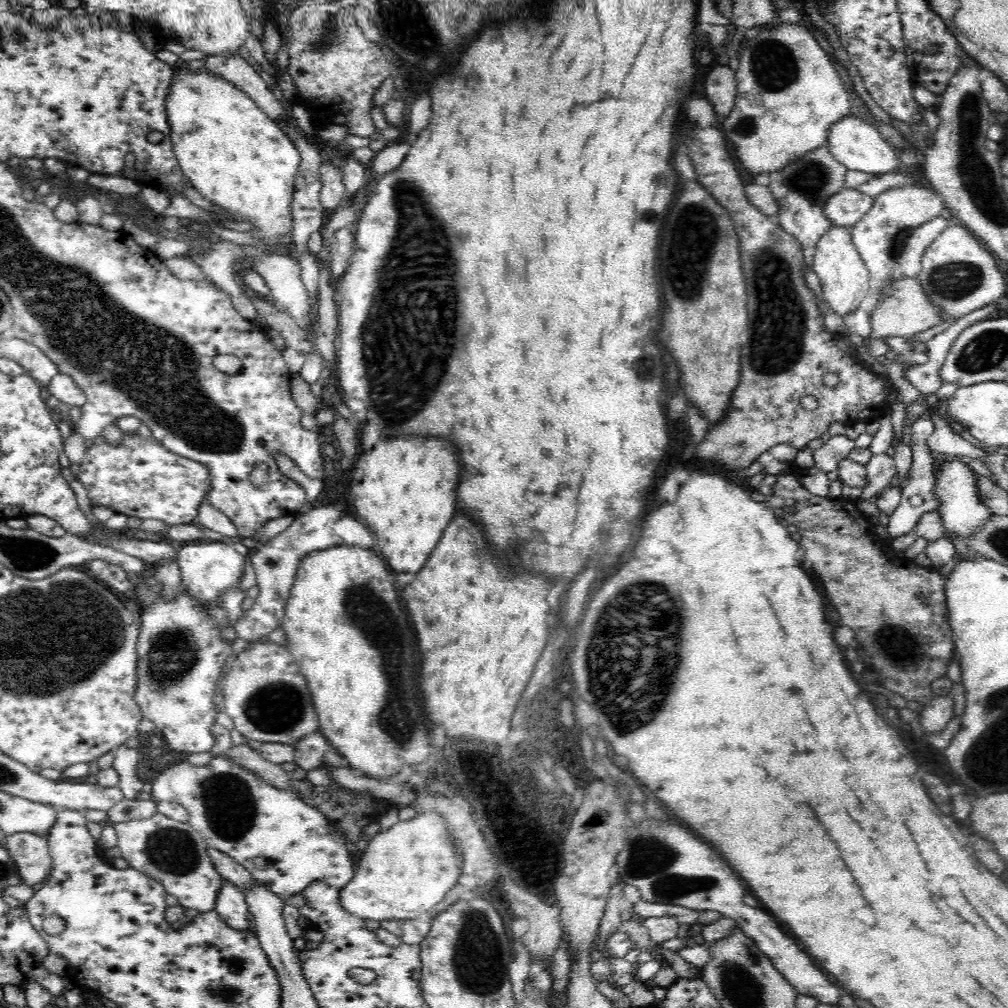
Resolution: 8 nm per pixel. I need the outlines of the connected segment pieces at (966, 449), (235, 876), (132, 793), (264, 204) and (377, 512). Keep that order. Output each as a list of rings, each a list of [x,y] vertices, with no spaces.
[[[930,409],[927,416],[934,422],[934,433],[928,438],[928,447],[933,455],[937,456],[966,456],[970,458],[986,459],[989,450],[978,448],[959,436],[941,417]]]
[[[207,846],[207,853],[220,876],[232,882],[236,887],[240,887],[243,894],[246,894],[254,886],[256,881],[254,876],[242,864],[236,863],[228,854],[212,848],[212,846]]]
[[[120,745],[113,749],[114,761],[112,767],[118,773],[118,787],[124,798],[136,799],[135,796],[142,790],[143,782],[138,777],[138,750]]]
[[[181,63],[174,67],[166,111],[177,161],[195,190],[217,208],[229,212],[231,216],[239,216],[237,226],[240,228],[244,228],[248,222],[253,224],[255,230],[249,233],[250,236],[255,236],[269,248],[275,245],[279,247],[282,236],[293,230],[294,176],[301,159],[292,140],[247,94],[227,80],[212,76],[205,67],[197,73]]]
[[[392,438],[392,440],[380,440],[374,450],[360,456],[360,462],[356,462],[354,478],[352,478],[352,496],[354,508],[356,508],[356,519],[366,522],[368,530],[374,534],[374,540],[380,548],[380,554],[386,558],[388,566],[394,572],[404,574],[416,574],[420,568],[424,568],[426,560],[436,544],[440,542],[440,536],[444,534],[446,526],[452,522],[454,516],[454,504],[456,504],[456,484],[460,478],[460,464],[456,450],[452,444],[436,438]]]

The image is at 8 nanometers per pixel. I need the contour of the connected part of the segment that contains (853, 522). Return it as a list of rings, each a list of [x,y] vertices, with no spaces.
[[[792,464],[776,475],[777,481],[769,491],[780,498],[795,500],[793,507],[786,509],[780,520],[801,535],[798,543],[812,562],[812,576],[820,580],[820,588],[824,588],[828,600],[840,612],[842,624],[856,632],[858,642],[866,648],[866,654],[874,664],[880,684],[907,701],[915,700],[926,705],[936,696],[932,692],[932,682],[946,676],[948,666],[956,656],[948,620],[945,578],[933,567],[923,568],[914,560],[906,561],[898,556],[892,545],[875,532],[868,516],[856,507],[856,500],[848,502],[842,497],[827,499],[808,492],[795,475],[797,468]]]

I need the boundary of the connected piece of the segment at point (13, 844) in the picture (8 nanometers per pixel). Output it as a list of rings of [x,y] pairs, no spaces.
[[[17,832],[6,837],[6,850],[16,861],[23,884],[34,886],[49,877],[53,868],[48,839],[30,832]]]

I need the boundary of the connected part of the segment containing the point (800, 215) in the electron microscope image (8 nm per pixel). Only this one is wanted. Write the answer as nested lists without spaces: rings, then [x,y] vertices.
[[[828,145],[811,150],[804,158],[789,162],[780,170],[768,173],[768,184],[778,203],[775,221],[800,243],[805,267],[811,269],[817,242],[833,226],[824,213],[830,196],[844,189],[847,168],[830,154]]]

